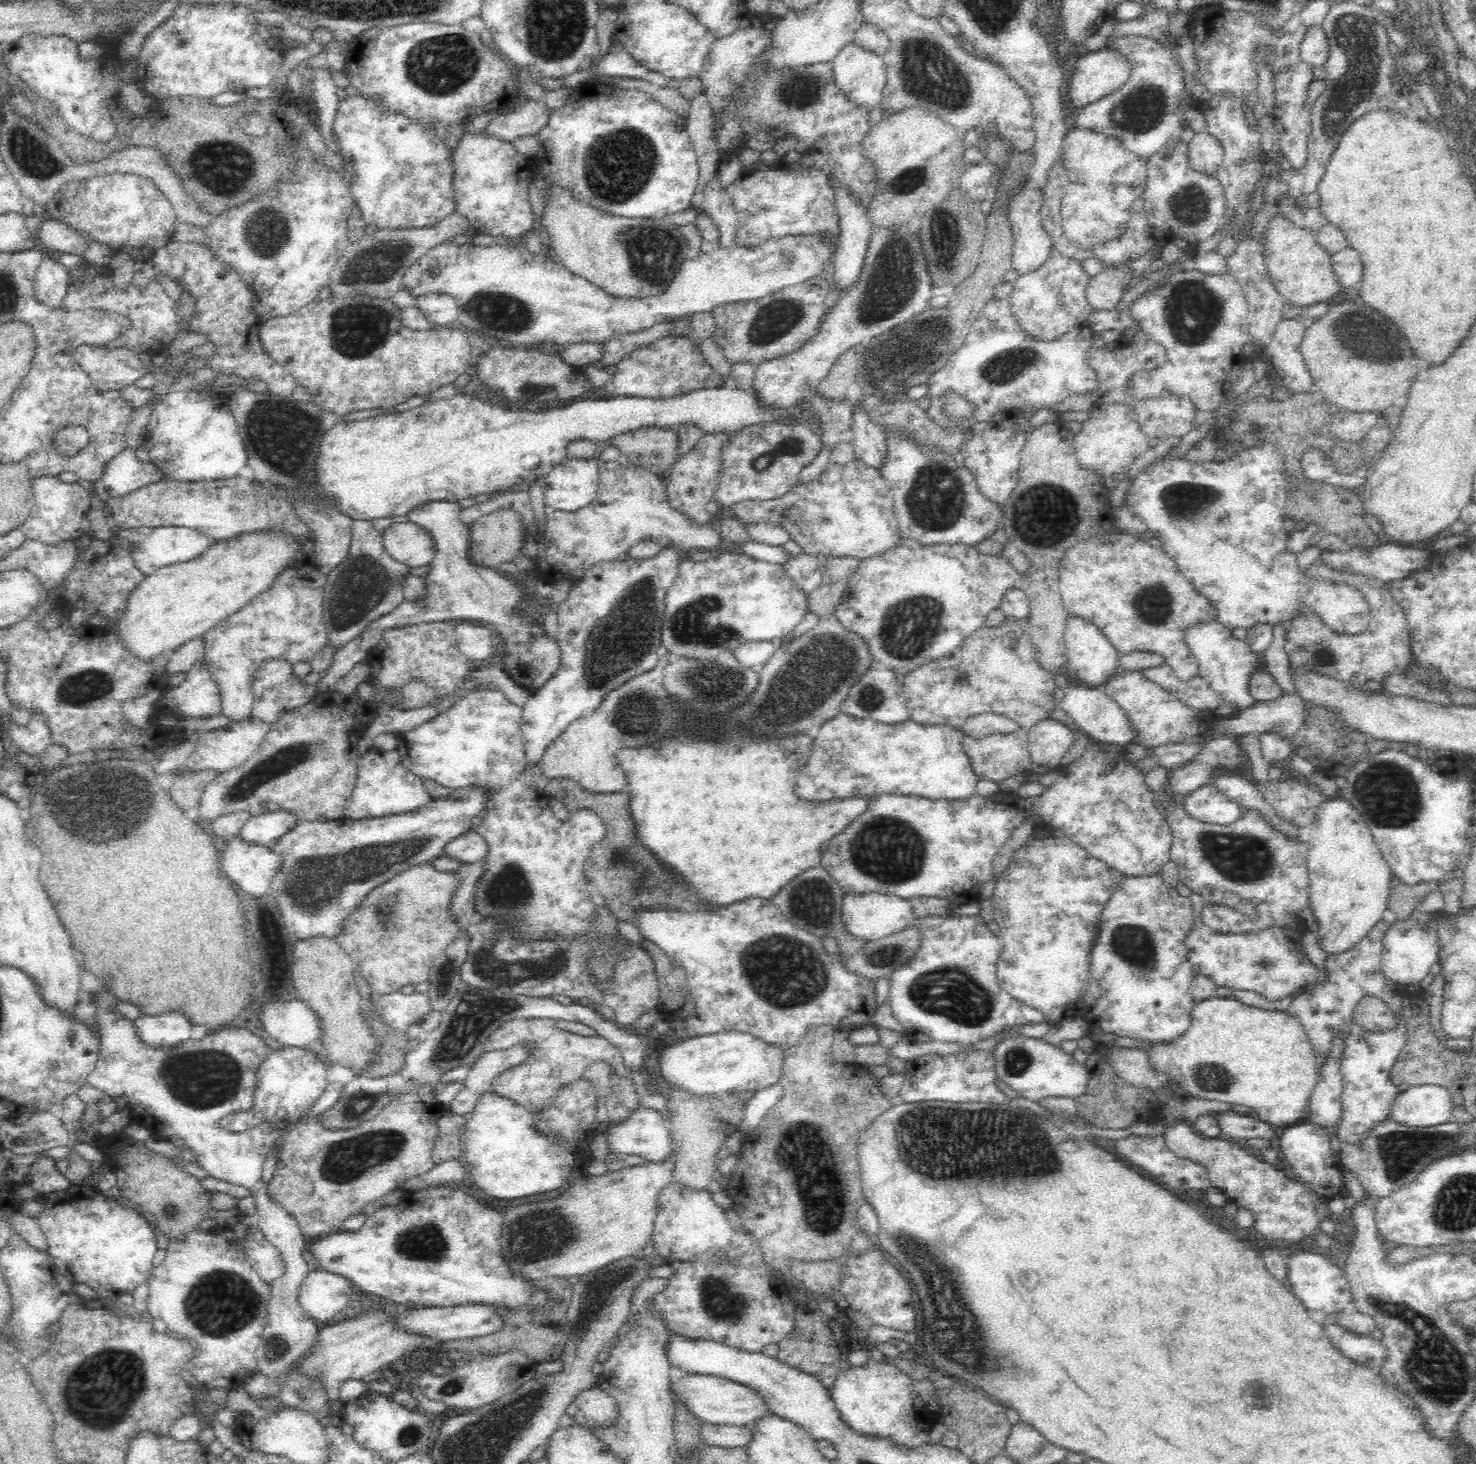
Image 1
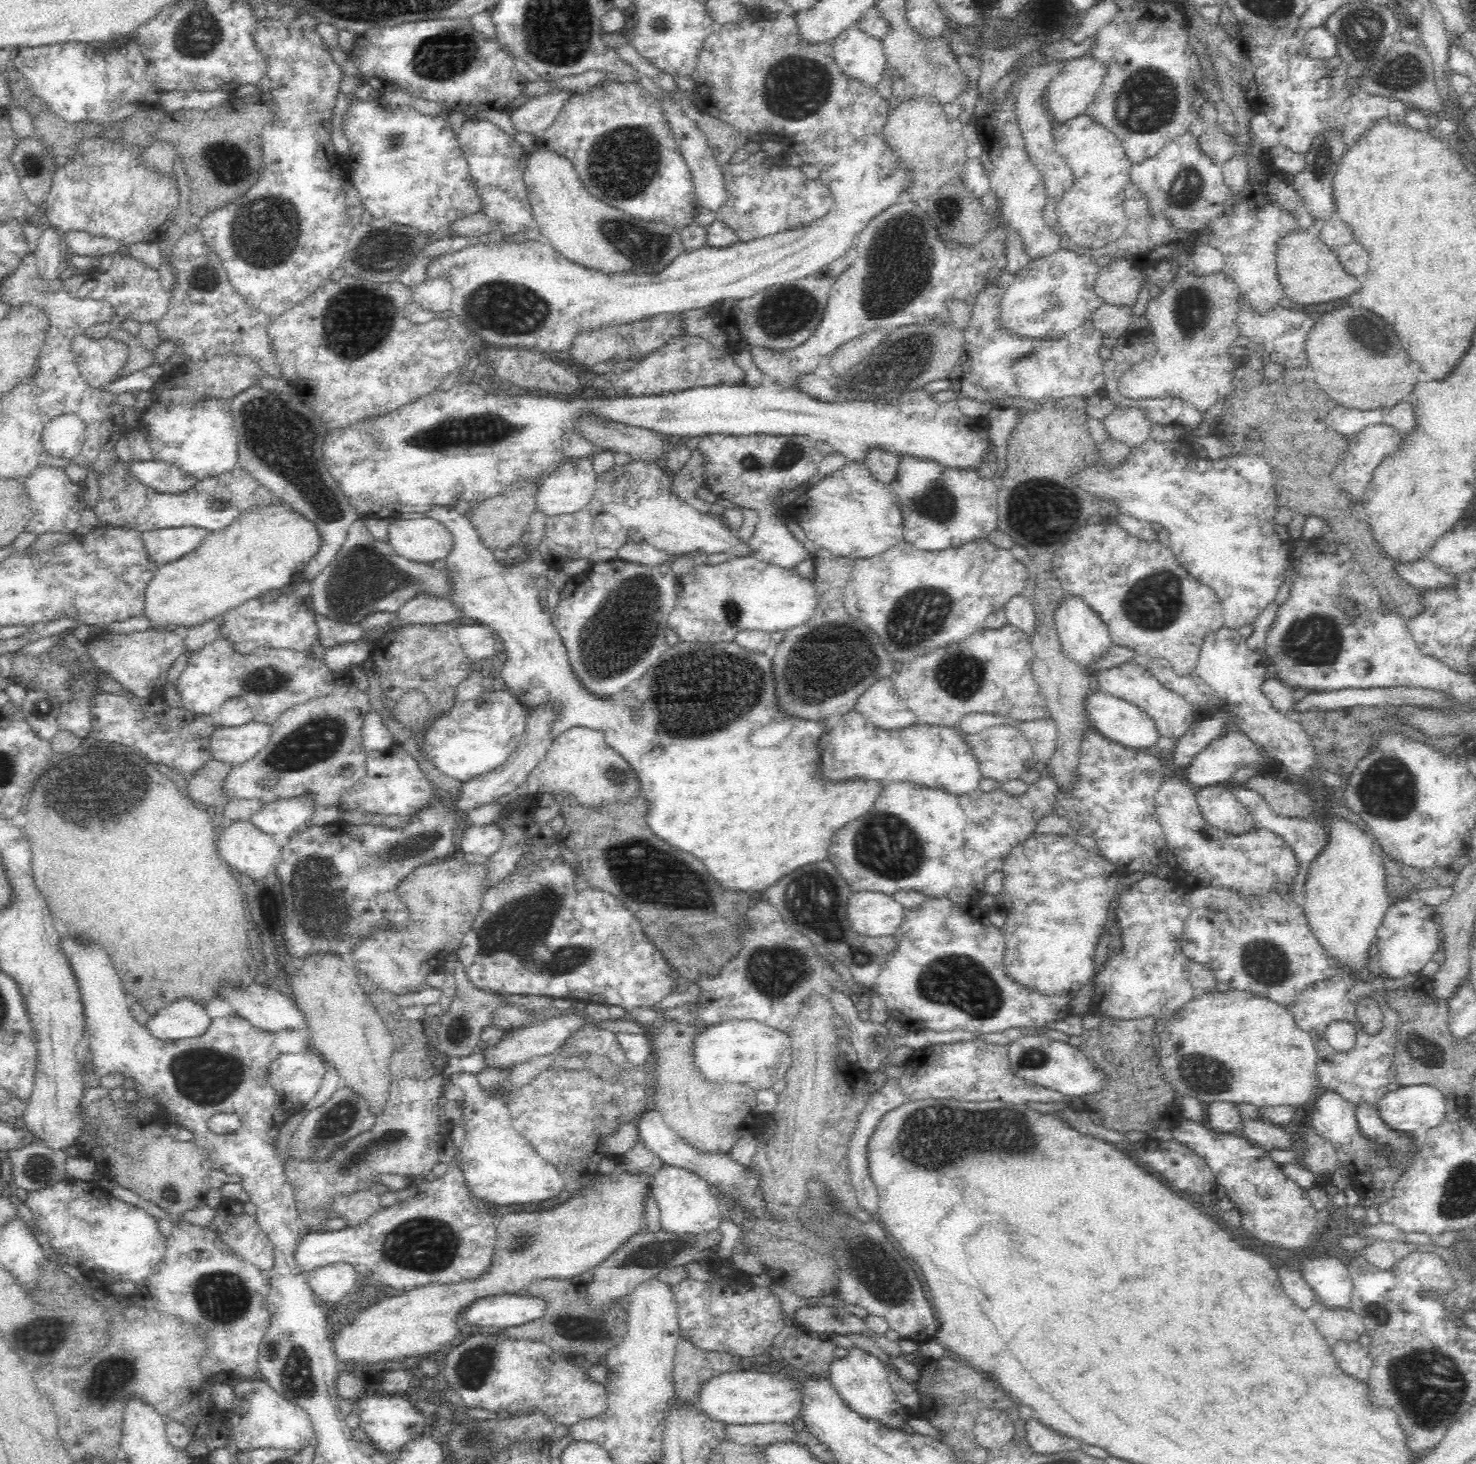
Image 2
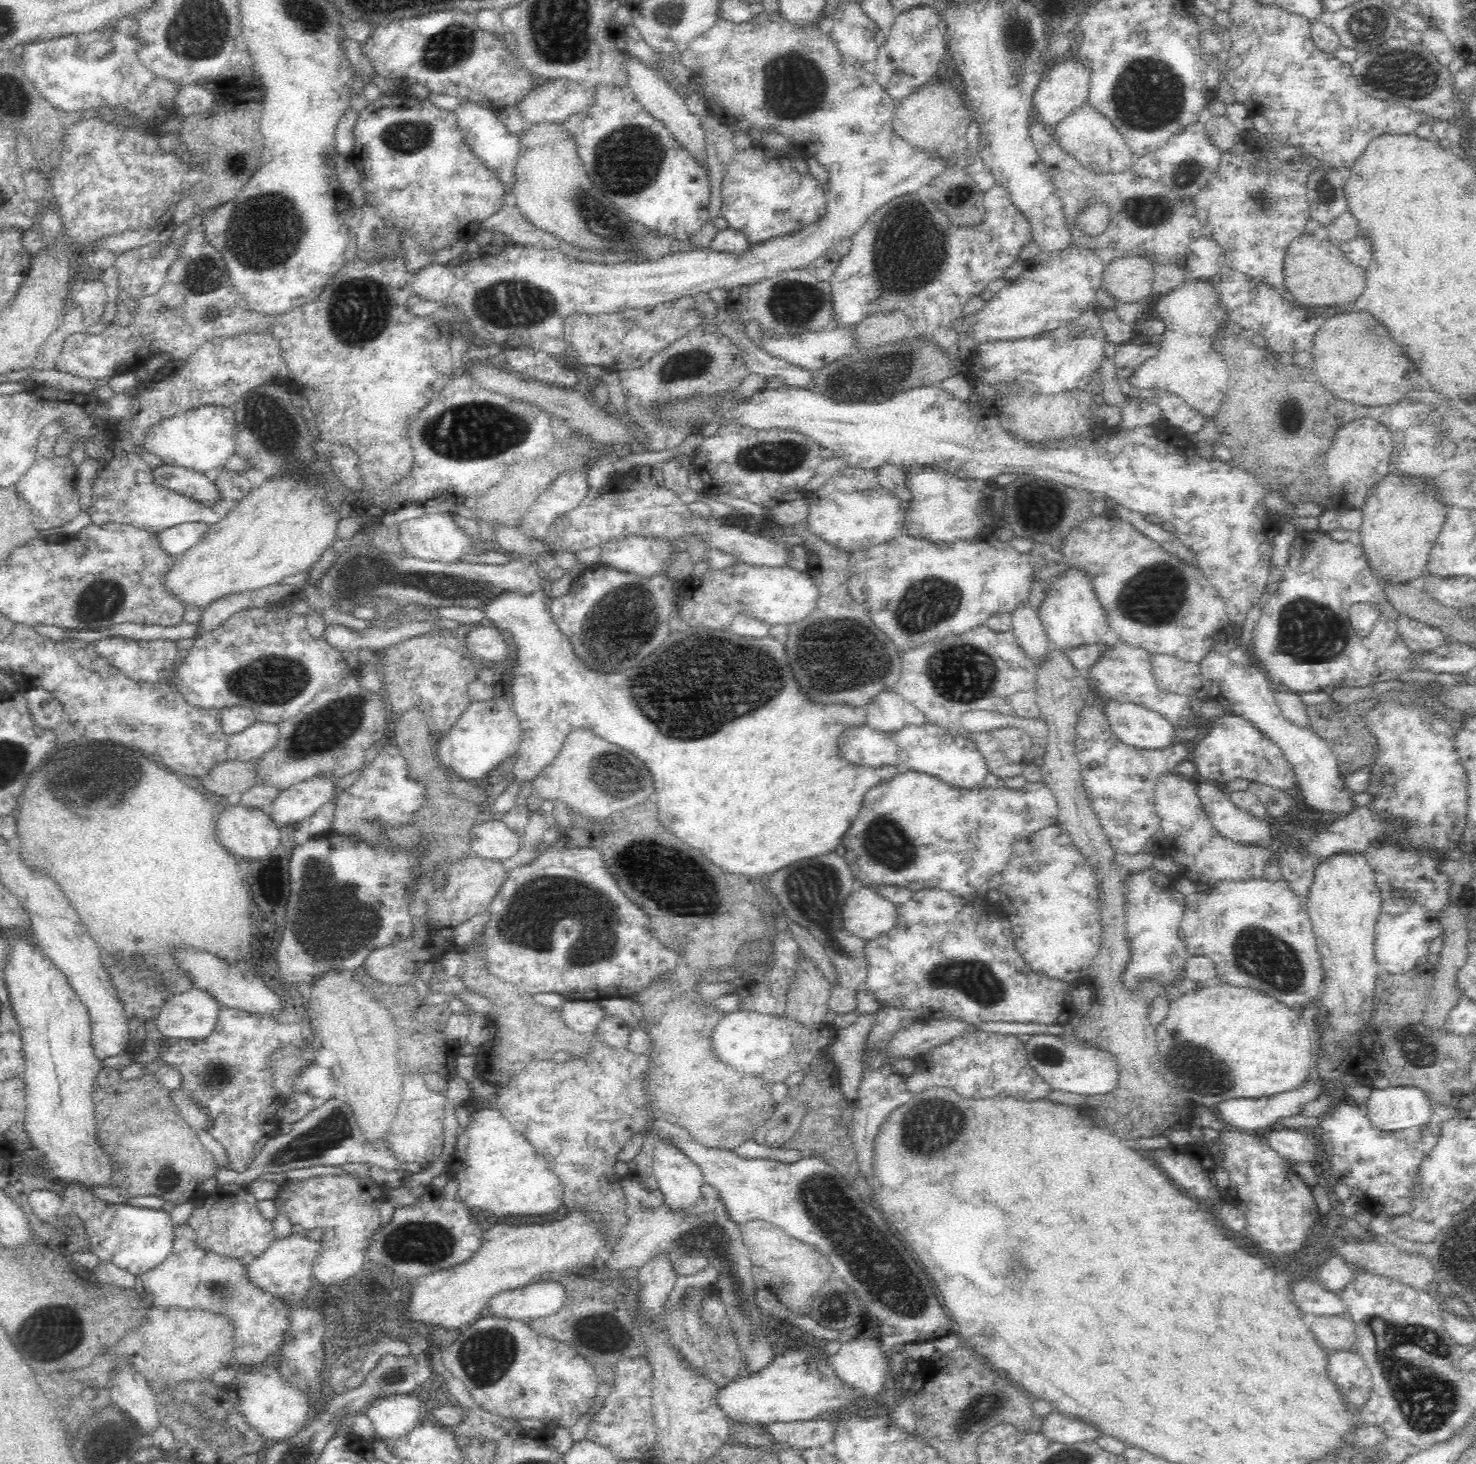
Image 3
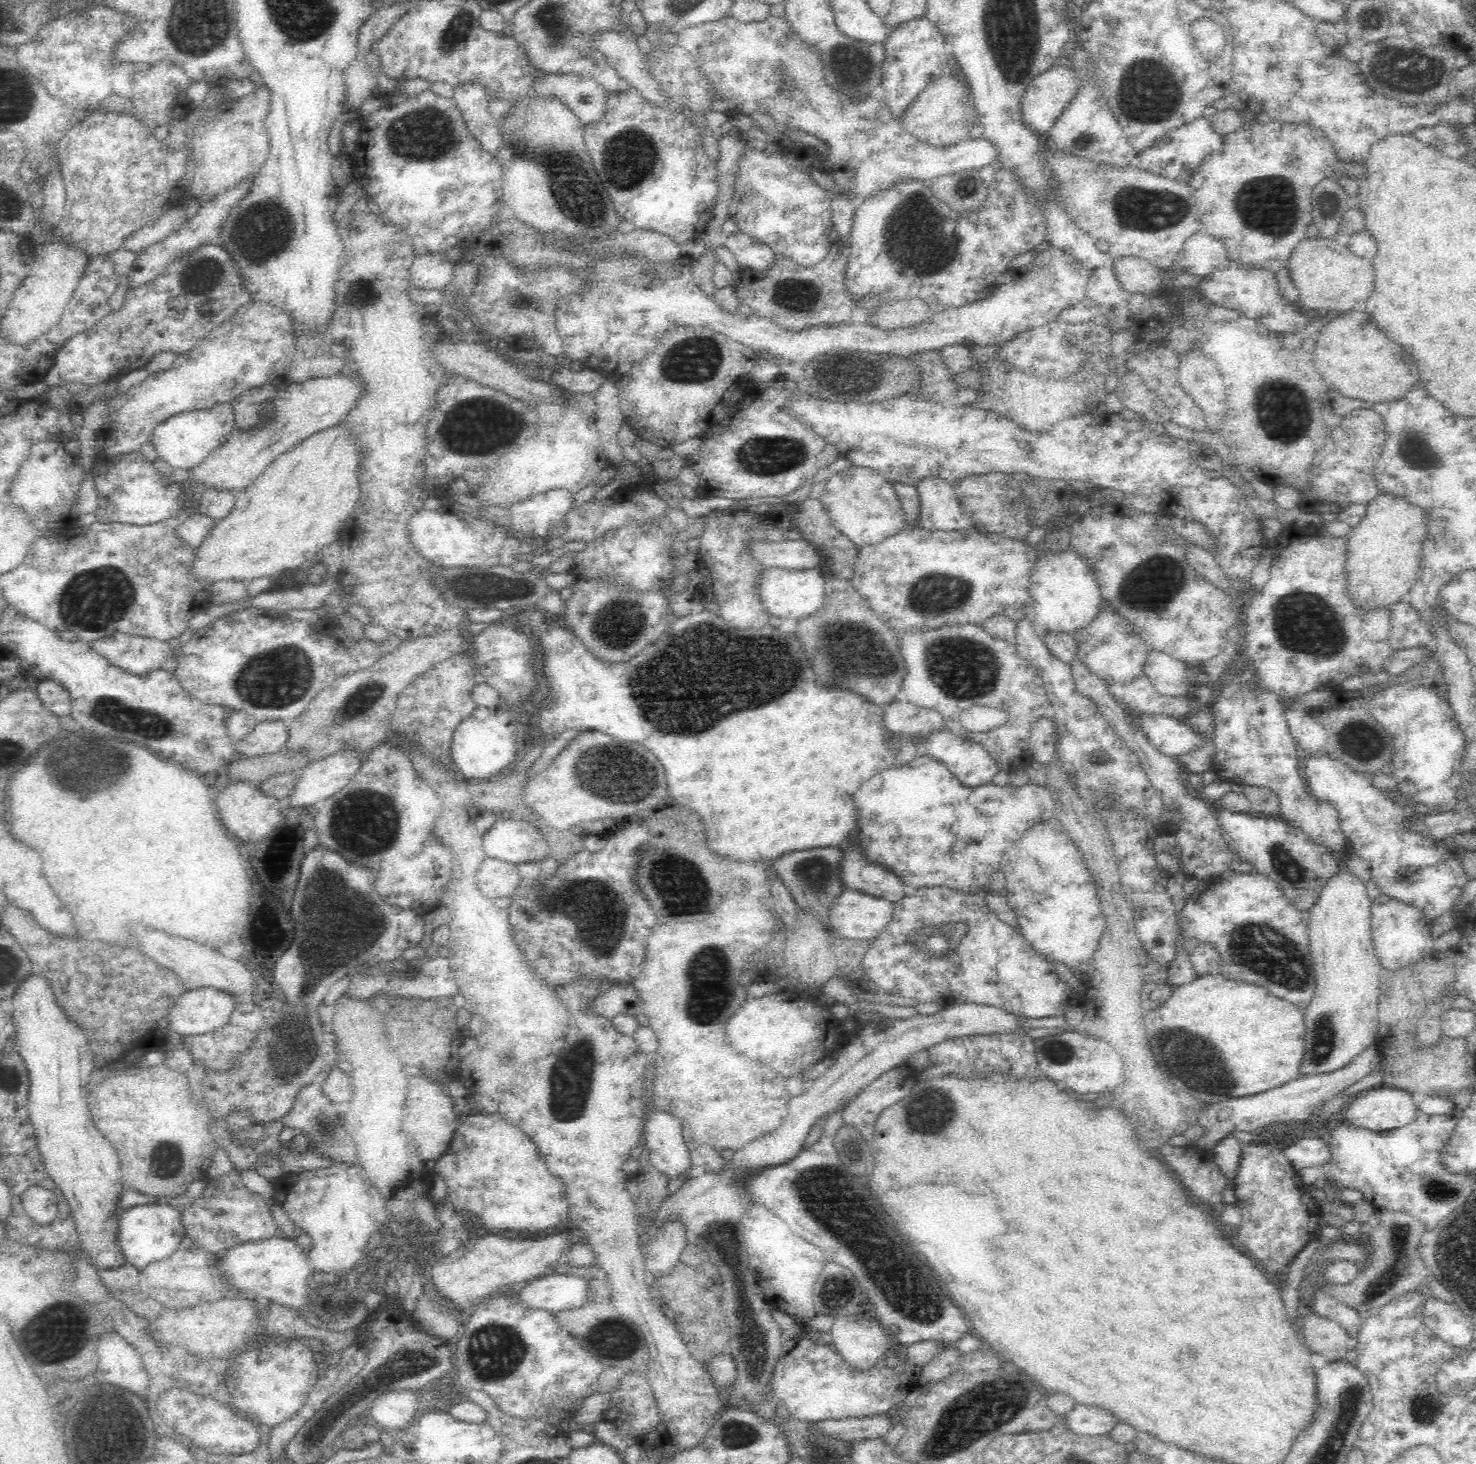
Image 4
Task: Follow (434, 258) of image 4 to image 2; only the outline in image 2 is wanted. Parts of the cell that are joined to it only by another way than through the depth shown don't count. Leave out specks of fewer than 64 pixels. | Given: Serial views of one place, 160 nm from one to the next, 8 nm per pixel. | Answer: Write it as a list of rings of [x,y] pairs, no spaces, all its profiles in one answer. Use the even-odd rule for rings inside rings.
[[[428,276],[413,287],[412,300],[440,316],[448,315],[453,295],[453,284],[445,276]]]

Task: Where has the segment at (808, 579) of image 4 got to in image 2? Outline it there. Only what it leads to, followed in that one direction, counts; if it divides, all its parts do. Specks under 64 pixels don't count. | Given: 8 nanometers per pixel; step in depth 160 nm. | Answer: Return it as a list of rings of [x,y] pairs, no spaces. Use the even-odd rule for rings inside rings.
[[[757,557],[729,558],[716,565],[696,565],[688,576],[678,579],[677,586],[680,584],[682,591],[677,594],[675,610],[669,616],[669,628],[678,632],[680,640],[722,642],[732,640],[734,634],[742,628],[758,628],[764,632],[794,628],[798,624],[804,624],[814,614],[818,603],[813,579],[801,576],[796,569],[782,568]]]

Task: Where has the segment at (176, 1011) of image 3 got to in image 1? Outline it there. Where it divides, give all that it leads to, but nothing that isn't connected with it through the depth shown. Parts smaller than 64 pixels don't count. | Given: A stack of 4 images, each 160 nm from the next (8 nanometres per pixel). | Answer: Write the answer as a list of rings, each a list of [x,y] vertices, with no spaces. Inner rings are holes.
[[[172,1010],[160,1015],[142,1015],[134,1021],[138,1034],[148,1044],[169,1047],[190,1039],[195,1022],[189,1013]]]

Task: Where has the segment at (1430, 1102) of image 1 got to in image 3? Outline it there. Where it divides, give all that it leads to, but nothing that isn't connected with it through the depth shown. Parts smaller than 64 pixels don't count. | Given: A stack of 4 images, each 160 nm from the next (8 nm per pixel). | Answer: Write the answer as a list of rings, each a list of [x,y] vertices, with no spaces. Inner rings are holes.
[[[1416,1087],[1372,1089],[1360,1108],[1374,1128],[1386,1132],[1424,1124],[1439,1114]]]

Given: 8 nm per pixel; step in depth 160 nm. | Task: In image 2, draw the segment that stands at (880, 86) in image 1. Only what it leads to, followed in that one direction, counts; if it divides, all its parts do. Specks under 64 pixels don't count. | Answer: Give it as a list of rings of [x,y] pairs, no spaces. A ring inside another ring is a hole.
[[[857,24],[847,25],[833,38],[833,53],[838,66],[850,76],[877,86],[887,58],[882,39],[872,36]]]

